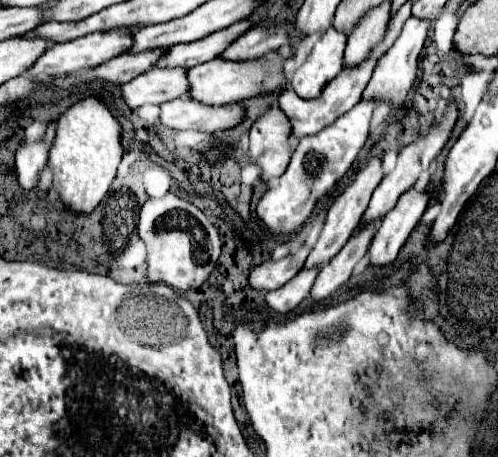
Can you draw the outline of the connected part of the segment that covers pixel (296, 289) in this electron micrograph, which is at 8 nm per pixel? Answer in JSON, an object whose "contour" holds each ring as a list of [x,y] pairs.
{"contour":[[[312,267],[312,269],[302,269],[298,271],[298,275],[294,275],[294,279],[290,279],[284,287],[280,289],[274,289],[274,291],[268,291],[266,293],[266,303],[278,311],[278,313],[288,313],[292,311],[294,307],[298,307],[298,303],[302,299],[308,297],[312,285],[314,285],[314,279],[318,275],[320,267]]]}

